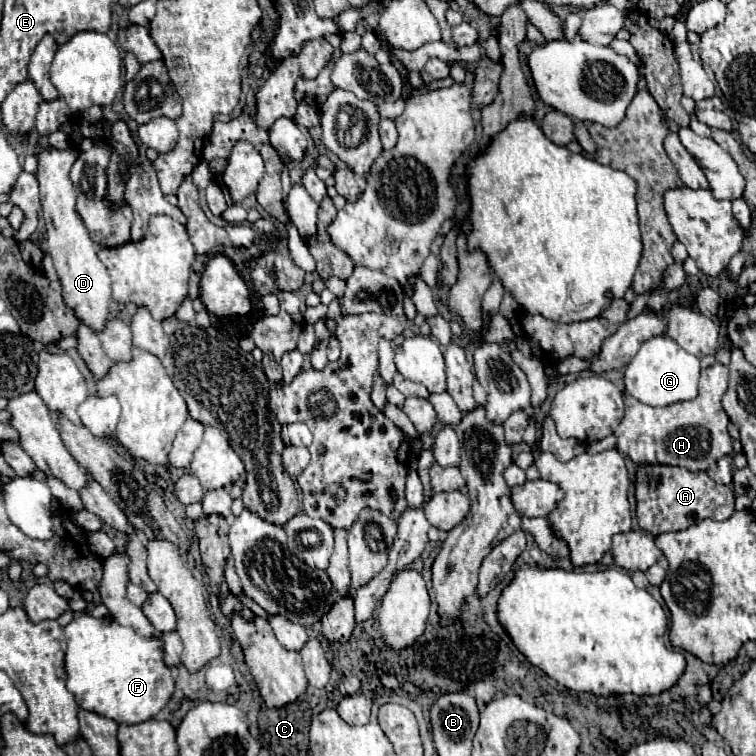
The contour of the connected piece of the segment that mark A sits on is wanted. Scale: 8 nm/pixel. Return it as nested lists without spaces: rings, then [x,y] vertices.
[[[640,464],[636,470],[636,518],[642,530],[658,536],[662,532],[686,530],[706,518],[726,520],[734,514],[732,488],[714,482],[706,472],[690,472],[668,464]]]

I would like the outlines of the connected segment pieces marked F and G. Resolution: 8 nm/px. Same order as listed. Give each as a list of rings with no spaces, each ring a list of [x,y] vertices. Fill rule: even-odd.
[[[90,614],[76,616],[66,628],[66,660],[68,674],[66,688],[74,694],[76,702],[94,714],[110,718],[118,724],[140,724],[154,718],[170,700],[174,692],[172,670],[162,660],[162,642],[156,638],[142,638],[132,628],[116,624],[112,618],[94,618]]]
[[[654,336],[642,344],[638,354],[630,360],[624,372],[626,392],[648,406],[670,406],[674,402],[692,400],[698,394],[698,376],[700,376],[700,360],[680,348],[674,340],[666,336]]]

